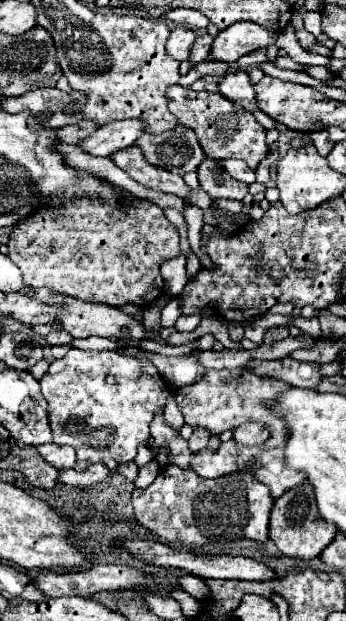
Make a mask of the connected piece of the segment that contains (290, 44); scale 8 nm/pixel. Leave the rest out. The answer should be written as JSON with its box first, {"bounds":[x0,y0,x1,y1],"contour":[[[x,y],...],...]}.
{"bounds":[275,25,329,67],"contour":[[[287,25],[287,27],[279,33],[279,37],[277,37],[275,45],[277,45],[279,49],[287,51],[287,55],[289,55],[293,61],[297,61],[297,63],[307,63],[307,65],[323,65],[323,67],[329,63],[329,57],[323,57],[323,55],[313,55],[313,53],[307,53],[307,51],[303,51],[303,49],[301,49],[299,39],[297,39],[297,35],[295,35],[295,29],[293,29],[291,25]]]}

